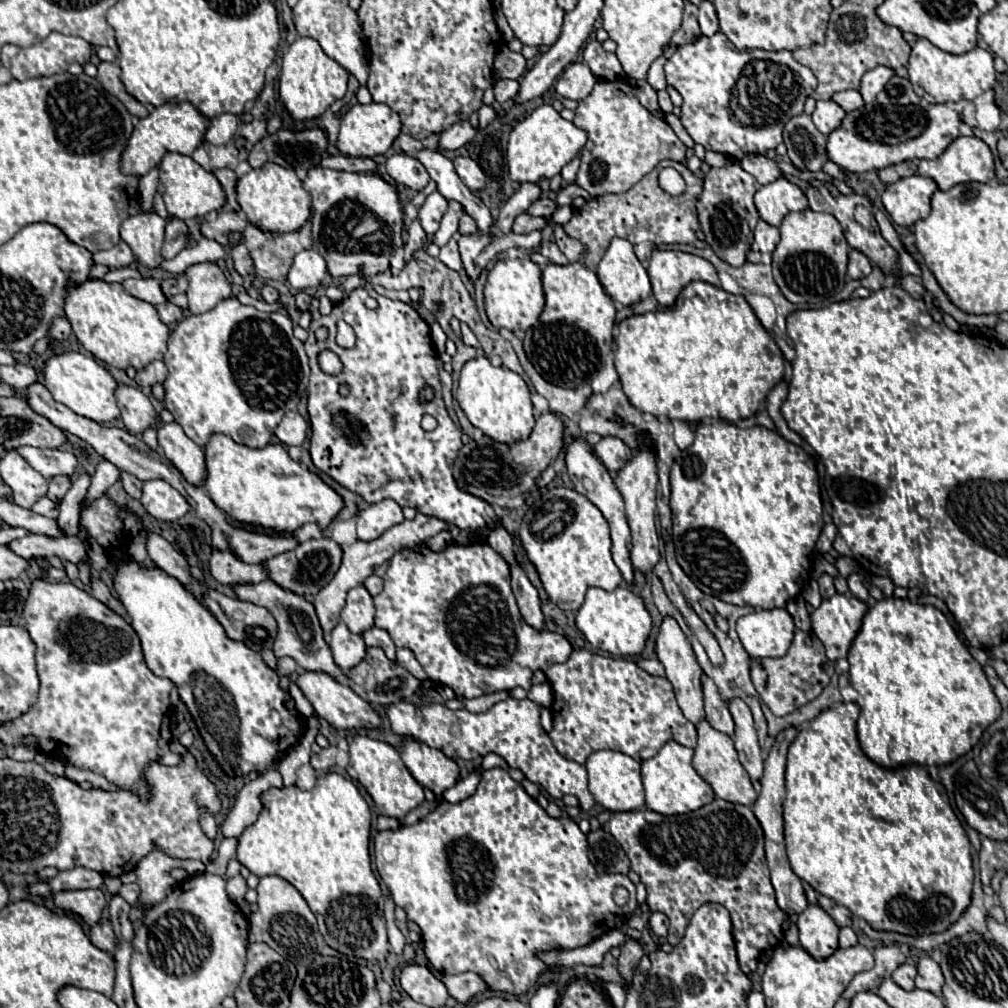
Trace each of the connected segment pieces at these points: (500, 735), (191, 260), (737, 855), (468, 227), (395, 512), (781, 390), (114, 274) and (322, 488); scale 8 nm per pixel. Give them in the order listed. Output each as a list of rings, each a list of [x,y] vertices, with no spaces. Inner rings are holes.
[[[509,698],[505,702],[495,704],[489,712],[483,712],[483,714],[473,714],[469,710],[449,710],[443,704],[413,706],[409,702],[399,702],[399,704],[387,708],[387,718],[389,718],[391,728],[393,728],[395,734],[399,734],[399,736],[413,736],[413,738],[425,742],[427,746],[441,750],[447,758],[475,760],[479,756],[495,752],[495,754],[503,756],[505,762],[511,768],[519,768],[531,782],[541,784],[553,798],[563,798],[565,794],[573,794],[579,800],[579,808],[583,812],[587,812],[595,804],[595,800],[593,800],[593,796],[591,796],[591,792],[587,788],[587,770],[585,770],[583,764],[571,762],[571,760],[563,758],[561,754],[557,754],[551,738],[547,736],[547,732],[539,724],[539,710],[541,710],[541,706],[535,704],[535,702],[531,702],[531,700],[527,700],[527,698],[525,700]]]
[[[199,238],[195,244],[183,248],[173,260],[165,260],[159,264],[163,272],[171,274],[183,274],[187,266],[197,264],[197,262],[217,262],[225,256],[225,250],[219,242],[211,238]]]
[[[715,798],[703,808],[681,816],[663,816],[653,810],[639,808],[629,812],[615,812],[611,820],[603,826],[603,830],[607,830],[623,846],[625,854],[631,860],[631,870],[641,876],[641,882],[647,888],[649,908],[659,910],[669,918],[671,926],[667,940],[671,946],[679,944],[691,916],[705,902],[717,902],[729,910],[733,920],[739,966],[745,974],[755,972],[763,950],[775,948],[783,942],[783,922],[787,920],[787,914],[775,902],[775,890],[771,886],[769,868],[765,862],[763,830],[749,806]]]
[[[463,214],[459,218],[459,234],[475,234],[477,232],[477,224],[469,214]]]
[[[381,500],[357,514],[357,536],[359,540],[375,540],[385,530],[403,522],[401,506],[395,500]]]
[[[783,382],[783,384],[775,386],[775,388],[769,392],[769,396],[767,396],[767,410],[769,410],[769,416],[773,418],[777,430],[781,432],[783,438],[787,438],[787,440],[793,442],[793,444],[803,444],[801,436],[795,434],[795,432],[787,426],[785,418],[781,416],[781,404],[785,402],[785,398],[787,398],[787,384]]]
[[[119,268],[119,270],[111,270],[105,276],[105,280],[109,280],[109,282],[123,282],[127,278],[141,278],[141,276],[143,274],[139,270],[135,270],[135,268]]]
[[[211,434],[203,452],[207,468],[207,478],[203,488],[207,490],[215,506],[219,506],[227,516],[239,522],[259,524],[263,528],[273,528],[279,532],[295,532],[299,526],[307,522],[317,522],[319,528],[325,528],[343,508],[341,496],[333,488],[329,488],[317,474],[309,472],[299,462],[291,460],[283,444],[267,444],[265,448],[259,450],[259,448],[249,448],[245,444],[237,444],[233,438],[225,434]]]

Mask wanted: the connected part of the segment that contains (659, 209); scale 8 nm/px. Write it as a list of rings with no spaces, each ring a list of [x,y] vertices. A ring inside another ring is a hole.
[[[663,160],[641,182],[637,182],[627,192],[605,194],[605,196],[589,200],[585,206],[573,210],[573,218],[563,228],[571,238],[577,238],[583,242],[583,246],[585,246],[583,264],[589,270],[595,270],[595,266],[599,264],[611,238],[615,238],[615,236],[629,240],[635,248],[637,258],[647,268],[655,246],[659,246],[659,244],[693,244],[697,240],[695,232],[699,228],[699,218],[697,218],[695,202],[699,200],[701,190],[703,190],[703,180],[697,178],[685,164],[673,162],[673,160]],[[665,166],[673,166],[685,178],[687,188],[681,196],[671,196],[659,186],[657,176]]]

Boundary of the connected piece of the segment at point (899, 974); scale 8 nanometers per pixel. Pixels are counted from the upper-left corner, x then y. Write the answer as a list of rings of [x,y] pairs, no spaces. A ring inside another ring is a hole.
[[[903,964],[899,966],[895,972],[893,972],[893,980],[903,988],[903,990],[913,990],[915,988],[915,974],[917,974],[917,968],[913,964]]]

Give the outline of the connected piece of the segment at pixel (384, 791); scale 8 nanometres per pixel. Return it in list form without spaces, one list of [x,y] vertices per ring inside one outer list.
[[[357,734],[353,738],[353,742],[349,744],[349,756],[351,756],[351,760],[345,768],[347,774],[369,792],[379,814],[401,820],[409,810],[417,808],[425,800],[423,786],[403,766],[397,748],[393,748],[391,744],[381,742],[381,740],[373,740],[365,734]]]

